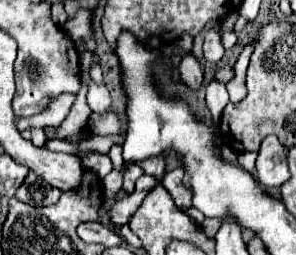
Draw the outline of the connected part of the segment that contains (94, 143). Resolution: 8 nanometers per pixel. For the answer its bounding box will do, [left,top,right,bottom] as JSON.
[77,133,125,154]

